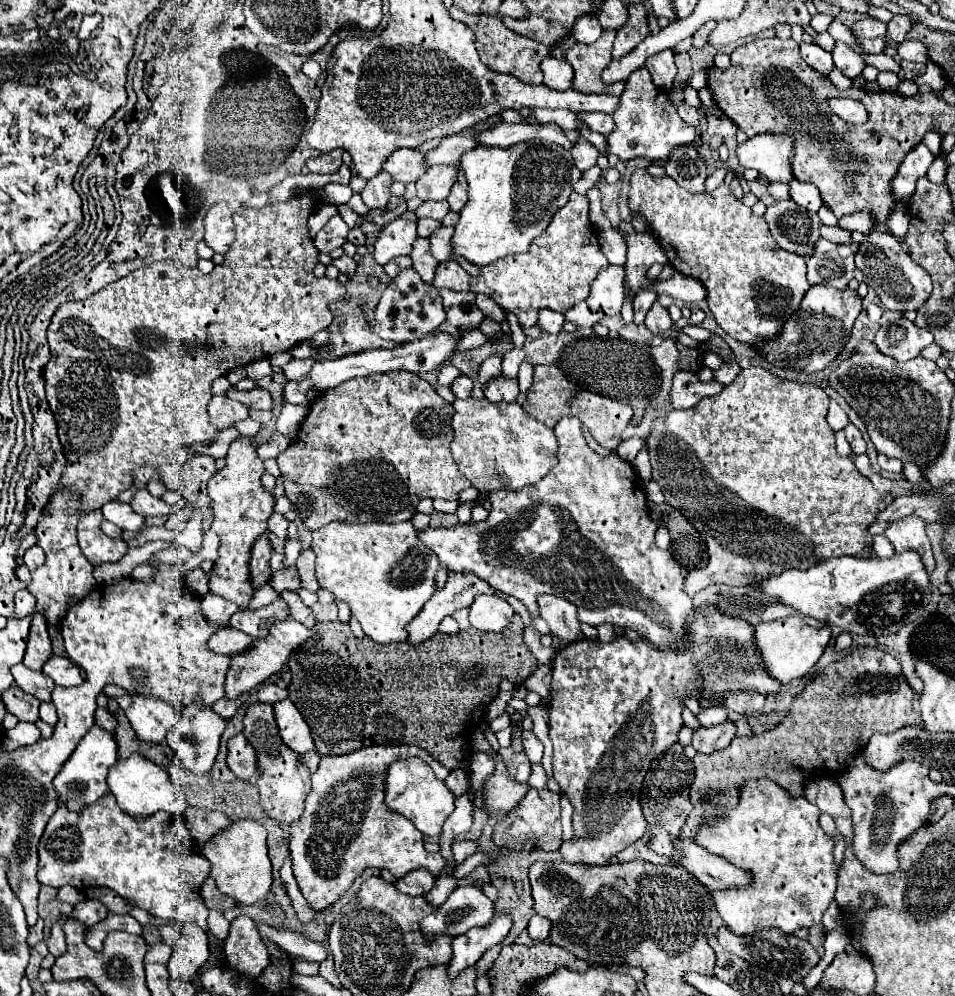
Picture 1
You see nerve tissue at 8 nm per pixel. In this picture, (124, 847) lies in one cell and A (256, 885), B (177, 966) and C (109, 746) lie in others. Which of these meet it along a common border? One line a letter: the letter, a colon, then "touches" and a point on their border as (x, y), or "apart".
A: touches (205, 859)
B: touches (197, 925)
C: touches (85, 806)

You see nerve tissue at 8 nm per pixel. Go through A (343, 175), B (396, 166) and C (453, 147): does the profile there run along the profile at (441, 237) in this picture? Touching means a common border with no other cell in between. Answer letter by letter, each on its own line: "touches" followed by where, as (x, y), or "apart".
A: apart
B: apart
C: apart

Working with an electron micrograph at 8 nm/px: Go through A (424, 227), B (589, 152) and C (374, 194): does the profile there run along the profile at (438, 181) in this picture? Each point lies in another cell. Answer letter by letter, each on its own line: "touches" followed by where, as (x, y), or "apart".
A: apart
B: apart
C: apart

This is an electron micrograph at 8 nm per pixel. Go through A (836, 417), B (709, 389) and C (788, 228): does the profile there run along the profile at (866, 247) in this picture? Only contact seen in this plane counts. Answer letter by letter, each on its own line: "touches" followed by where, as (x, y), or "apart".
A: apart
B: apart
C: apart

